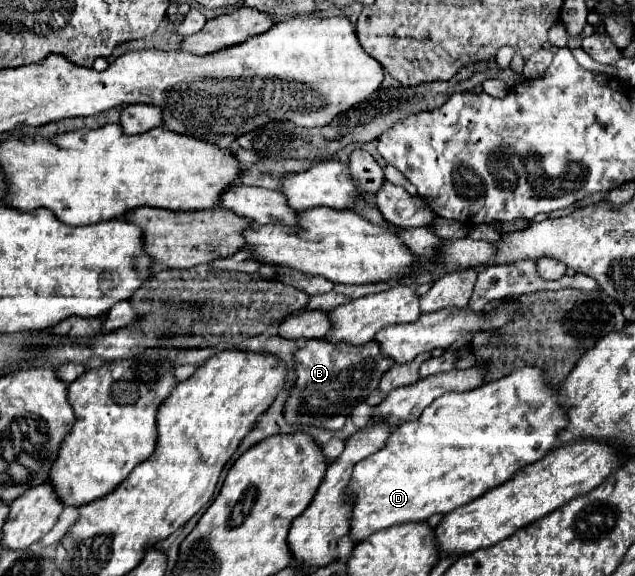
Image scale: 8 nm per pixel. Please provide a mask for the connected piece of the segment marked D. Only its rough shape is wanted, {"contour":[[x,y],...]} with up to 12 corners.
{"contour":[[538,367],[442,395],[354,467],[350,537],[478,499],[568,419]]}

